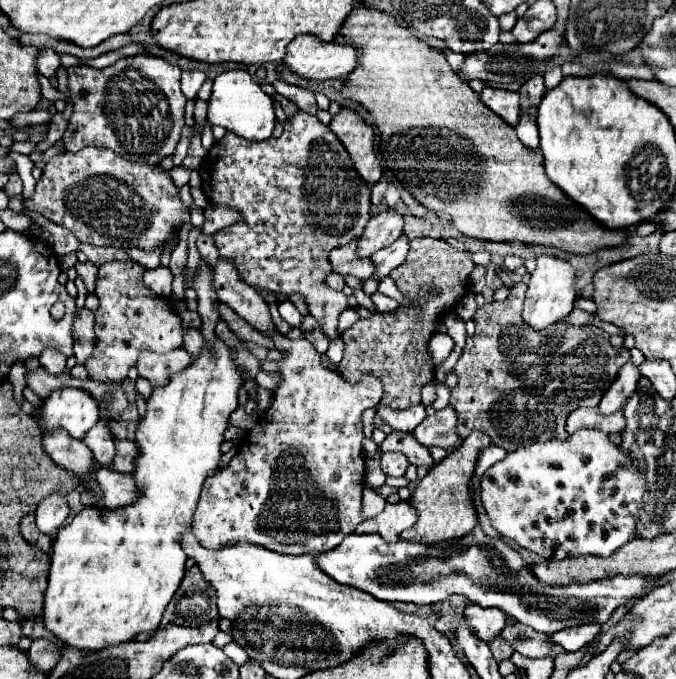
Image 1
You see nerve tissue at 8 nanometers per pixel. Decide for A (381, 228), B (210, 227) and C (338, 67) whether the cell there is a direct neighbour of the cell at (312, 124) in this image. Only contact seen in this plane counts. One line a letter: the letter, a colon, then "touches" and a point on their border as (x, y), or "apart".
A: touches (364, 228)
B: touches (230, 224)
C: apart

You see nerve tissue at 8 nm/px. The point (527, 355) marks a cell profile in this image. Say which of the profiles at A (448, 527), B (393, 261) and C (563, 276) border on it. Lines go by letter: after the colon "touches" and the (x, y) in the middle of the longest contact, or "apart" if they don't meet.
A: touches (482, 433)
B: apart
C: touches (539, 330)

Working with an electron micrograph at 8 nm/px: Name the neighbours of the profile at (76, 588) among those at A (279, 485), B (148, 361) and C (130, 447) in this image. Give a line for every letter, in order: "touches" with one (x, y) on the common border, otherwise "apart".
A: touches (198, 498)
B: touches (174, 374)
C: touches (135, 457)

